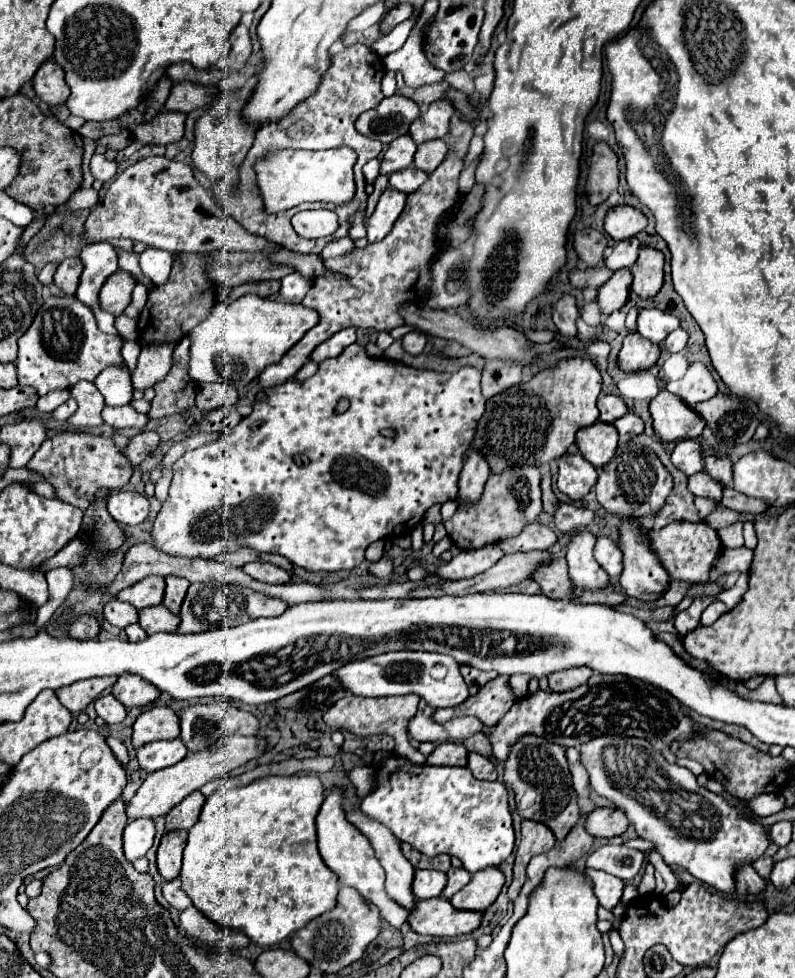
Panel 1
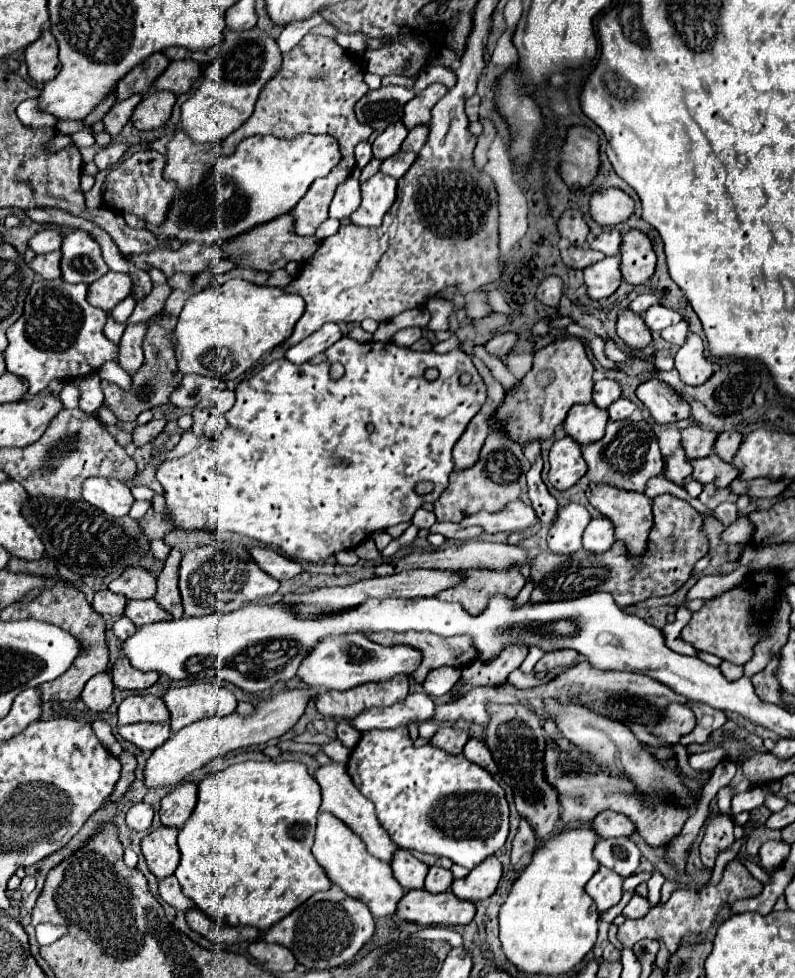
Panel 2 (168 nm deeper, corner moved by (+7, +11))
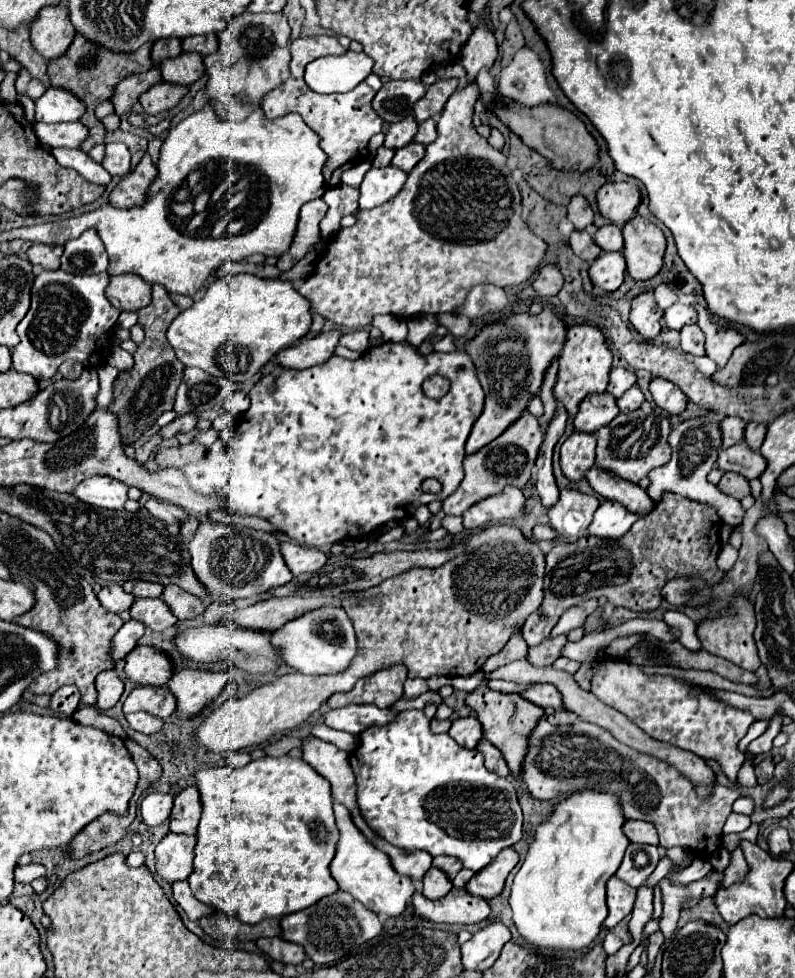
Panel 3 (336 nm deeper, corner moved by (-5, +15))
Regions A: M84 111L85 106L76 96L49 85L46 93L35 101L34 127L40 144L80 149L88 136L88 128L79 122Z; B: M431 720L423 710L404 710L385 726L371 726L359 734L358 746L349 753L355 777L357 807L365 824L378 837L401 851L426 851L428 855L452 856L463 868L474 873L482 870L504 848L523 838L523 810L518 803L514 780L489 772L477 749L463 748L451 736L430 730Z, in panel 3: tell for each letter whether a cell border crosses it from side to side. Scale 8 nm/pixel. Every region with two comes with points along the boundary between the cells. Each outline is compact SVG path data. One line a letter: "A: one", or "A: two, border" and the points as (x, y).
A: two, border (78, 121), (56, 122), (34, 123)
B: one

